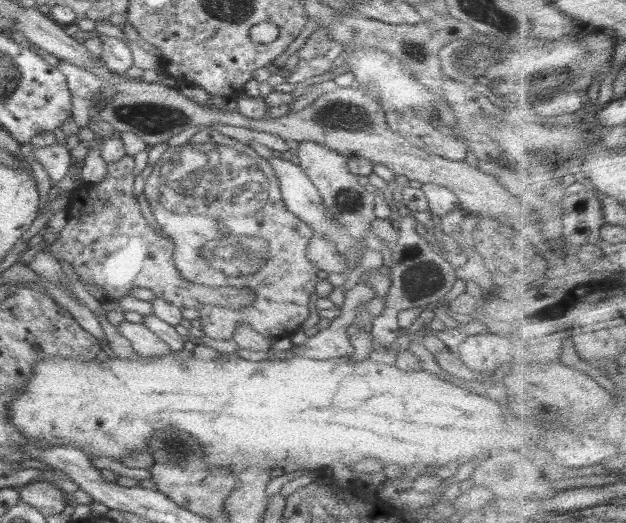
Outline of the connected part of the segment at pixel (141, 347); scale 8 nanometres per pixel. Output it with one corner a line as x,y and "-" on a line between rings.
124,320
116,328
130,341
136,355
157,358
172,353
166,343
143,323

